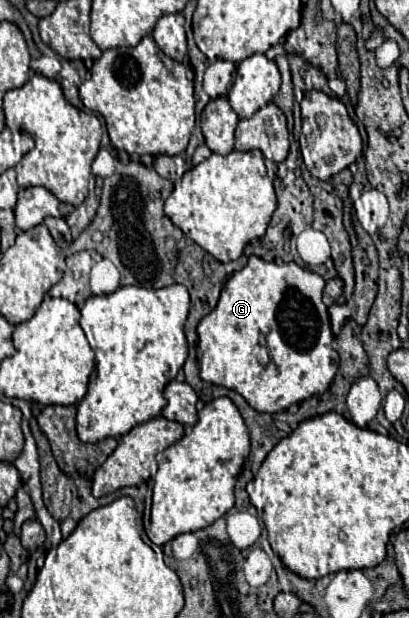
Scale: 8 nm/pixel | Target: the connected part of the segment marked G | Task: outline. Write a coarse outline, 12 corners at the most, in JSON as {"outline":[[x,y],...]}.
{"outline":[[249,256],[199,322],[205,382],[257,412],[339,368],[325,280]]}

